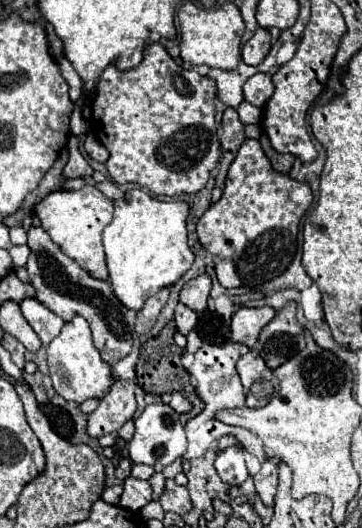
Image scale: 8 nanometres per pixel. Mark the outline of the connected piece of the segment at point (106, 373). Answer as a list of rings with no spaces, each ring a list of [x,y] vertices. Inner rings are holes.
[[[75,315],[71,321],[67,321],[61,333],[47,345],[47,361],[49,361],[49,371],[55,391],[67,401],[83,403],[89,397],[101,399],[113,385],[111,365],[103,363],[99,351],[93,347],[89,323],[81,315]]]

